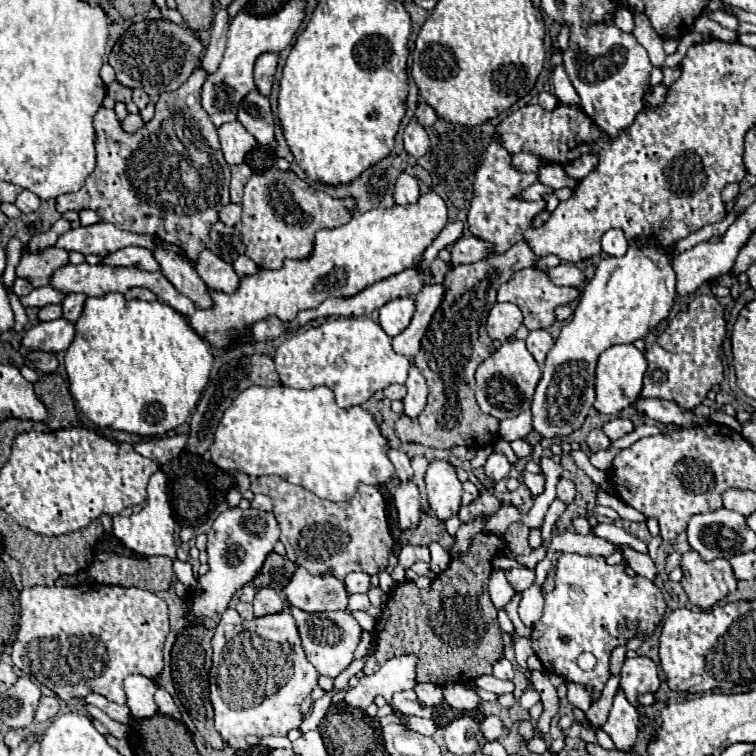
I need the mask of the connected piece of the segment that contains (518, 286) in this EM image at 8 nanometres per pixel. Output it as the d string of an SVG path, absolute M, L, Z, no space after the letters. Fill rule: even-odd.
M525 268L525 270L515 272L513 278L499 288L497 302L513 302L513 304L517 304L523 310L523 316L525 316L523 324L529 330L539 330L539 328L547 328L547 326L551 326L555 322L555 314L553 314L555 306L569 304L577 296L579 296L579 292L575 288L555 286L555 284L549 282L549 278L541 270L537 270L537 268Z

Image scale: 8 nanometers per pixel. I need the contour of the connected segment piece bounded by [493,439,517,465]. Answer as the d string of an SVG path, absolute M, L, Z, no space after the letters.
M500 439L497 441L493 448L494 452L499 454L505 454L507 456L508 460L511 462L512 465L515 465L515 460L517 459L514 451L512 450L510 443Z

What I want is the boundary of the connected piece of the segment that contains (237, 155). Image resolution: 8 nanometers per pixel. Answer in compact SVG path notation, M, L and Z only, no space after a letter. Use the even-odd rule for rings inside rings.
M237 120L219 128L219 140L227 164L241 164L247 152L257 144L257 140Z

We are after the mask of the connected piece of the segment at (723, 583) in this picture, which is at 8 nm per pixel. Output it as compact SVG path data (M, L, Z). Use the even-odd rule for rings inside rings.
M689 550L683 554L681 570L681 586L689 600L699 608L711 608L737 586L731 564L721 558L707 562L697 552Z

